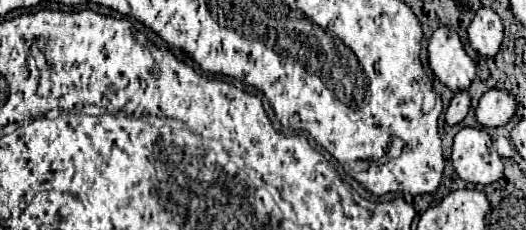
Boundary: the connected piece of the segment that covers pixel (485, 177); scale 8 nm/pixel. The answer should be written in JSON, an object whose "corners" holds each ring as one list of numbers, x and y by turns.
{"corners":[[463,127,455,135,453,169,467,183,489,185,503,177,503,163,491,147,491,137,481,127]]}

